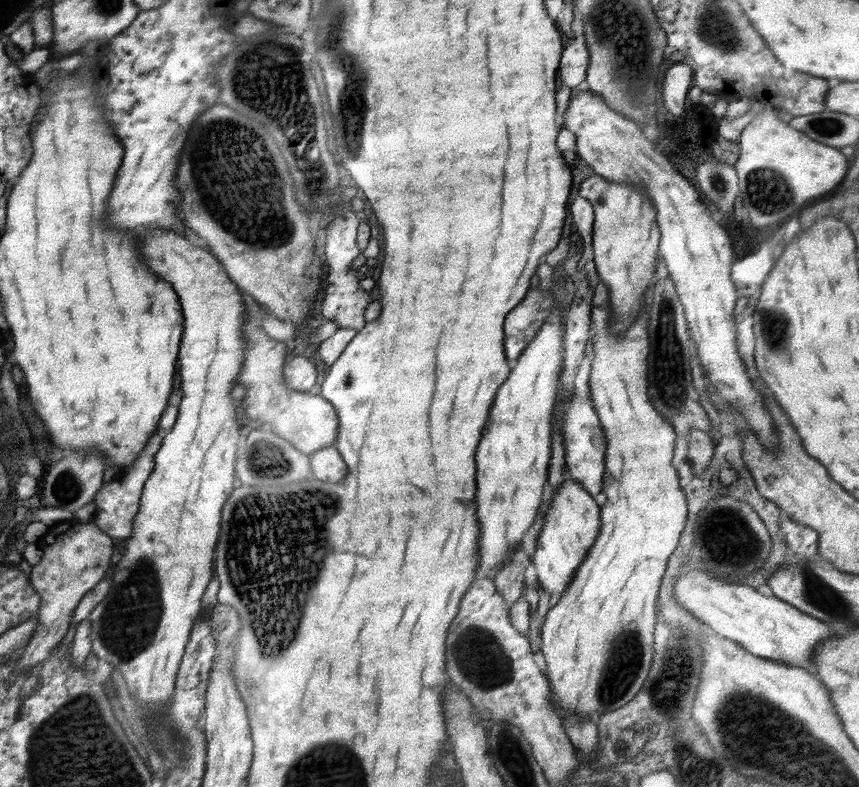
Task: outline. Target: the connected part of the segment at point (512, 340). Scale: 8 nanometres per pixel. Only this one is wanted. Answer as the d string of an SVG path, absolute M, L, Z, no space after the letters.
M539 287L528 290L524 300L507 314L504 320L504 350L509 362L514 363L528 343L534 339L552 310L552 291Z

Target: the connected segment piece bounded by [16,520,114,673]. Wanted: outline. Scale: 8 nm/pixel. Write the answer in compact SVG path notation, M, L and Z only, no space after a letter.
M70 520L56 525L48 538L49 548L45 557L32 566L30 580L40 596L38 627L30 642L22 648L16 659L18 673L30 671L52 654L56 645L60 644L71 624L72 613L82 597L94 588L106 574L110 566L110 558L114 552L114 540L104 533L93 520L70 523Z

